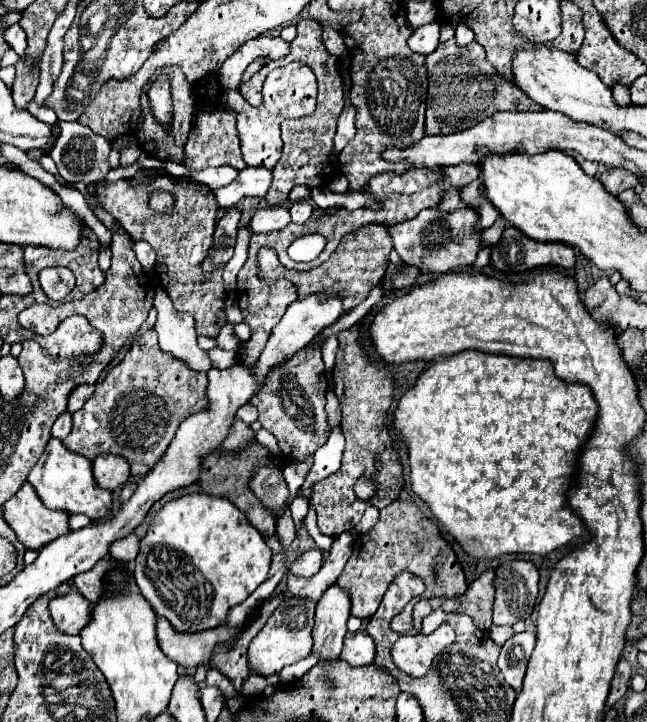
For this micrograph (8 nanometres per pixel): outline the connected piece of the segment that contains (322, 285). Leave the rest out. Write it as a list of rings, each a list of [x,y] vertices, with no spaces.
[[[368,224],[360,228],[358,232],[350,234],[348,238],[344,238],[342,246],[322,266],[308,272],[290,270],[288,278],[298,288],[298,298],[308,296],[310,292],[320,292],[320,290],[340,292],[344,298],[344,312],[348,312],[354,306],[358,306],[368,296],[368,292],[384,278],[388,270],[390,252],[392,252],[392,236],[388,228],[384,224]]]

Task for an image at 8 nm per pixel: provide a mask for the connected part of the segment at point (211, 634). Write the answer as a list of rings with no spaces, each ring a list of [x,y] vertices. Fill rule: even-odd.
[[[156,614],[156,618],[158,618],[156,626],[158,644],[162,652],[184,670],[194,670],[198,664],[208,662],[214,646],[218,642],[232,642],[232,638],[240,630],[222,624],[202,632],[178,632],[164,616]]]

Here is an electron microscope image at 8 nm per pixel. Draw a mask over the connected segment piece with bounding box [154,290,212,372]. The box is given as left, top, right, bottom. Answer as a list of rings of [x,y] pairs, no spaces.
[[[158,290],[154,296],[154,308],[158,312],[156,320],[156,334],[160,348],[164,352],[170,352],[172,356],[184,360],[190,368],[208,372],[212,368],[208,356],[204,350],[196,344],[196,332],[194,332],[194,318],[188,312],[178,312],[168,294],[164,290]]]

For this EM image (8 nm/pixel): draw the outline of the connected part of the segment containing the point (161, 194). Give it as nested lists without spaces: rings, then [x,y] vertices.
[[[154,190],[148,198],[148,206],[160,214],[166,214],[174,206],[174,202],[176,202],[174,194],[164,192],[164,190]]]

